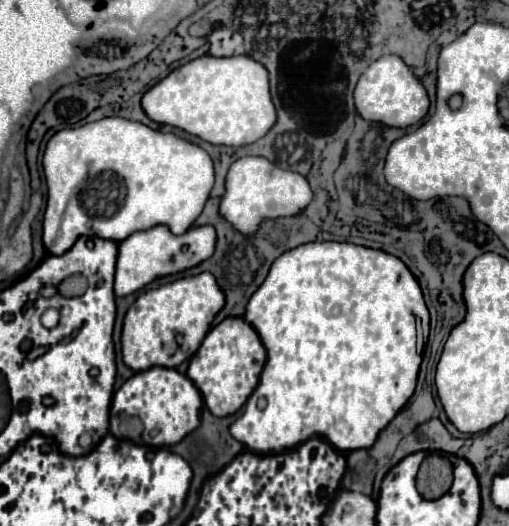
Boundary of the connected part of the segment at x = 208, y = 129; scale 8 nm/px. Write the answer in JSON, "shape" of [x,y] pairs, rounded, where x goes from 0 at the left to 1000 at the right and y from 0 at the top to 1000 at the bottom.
{"shape":[[[485,105],[387,108],[336,135],[277,188],[289,222],[316,238],[360,245],[407,272],[473,279],[513,264],[540,234],[540,203],[528,181],[525,135]]]}

